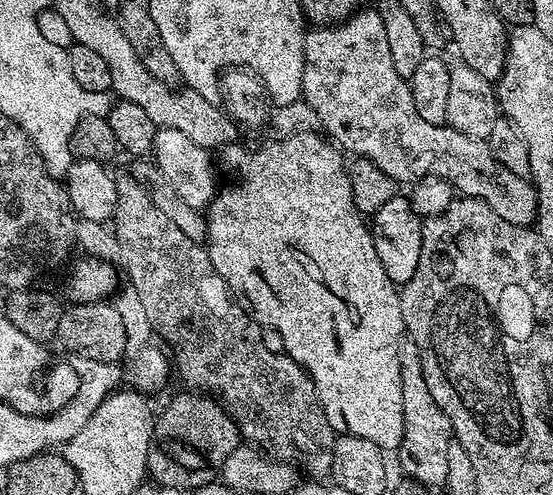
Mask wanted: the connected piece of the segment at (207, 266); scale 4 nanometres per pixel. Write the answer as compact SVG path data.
M123 174L115 180L113 177L112 188L112 231L119 243L117 263L122 272L126 271L126 280L135 288L151 320L153 331L174 347L172 360L176 372L178 370L182 375L181 379L186 384L195 381L219 388L226 395L234 413L237 413L237 425L240 426L243 441L262 450L271 448L275 453L270 452L279 461L299 460L314 475L311 477L329 477L336 433L320 406L320 398L310 375L293 358L278 350L273 352L262 341L262 325L248 314L245 307L236 303L224 278L216 274L205 247L199 241L188 238L184 230L178 229L166 215L160 214L156 202L152 202L133 176Z

